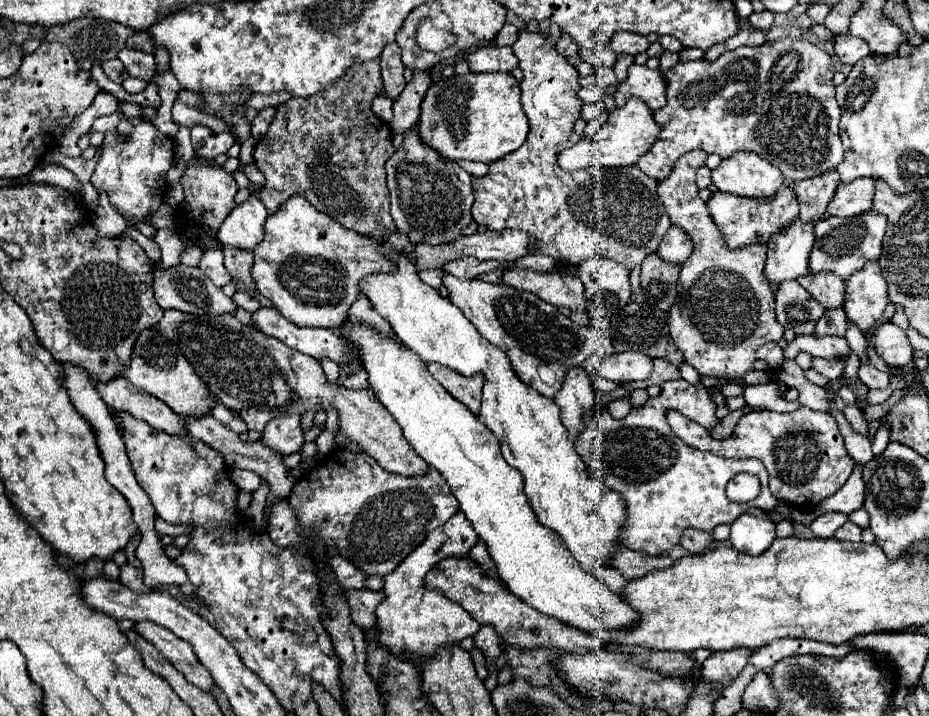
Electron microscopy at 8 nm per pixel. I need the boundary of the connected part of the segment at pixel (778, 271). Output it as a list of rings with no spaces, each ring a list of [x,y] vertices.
[[[798,220],[778,236],[768,240],[768,260],[764,276],[770,284],[798,280],[808,272],[808,254],[814,244],[814,228],[802,228]]]

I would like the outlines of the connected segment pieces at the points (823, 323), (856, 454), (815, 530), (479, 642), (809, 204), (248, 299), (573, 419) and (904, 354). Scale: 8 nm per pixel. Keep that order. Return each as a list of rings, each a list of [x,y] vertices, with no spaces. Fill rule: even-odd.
[[[842,308],[826,310],[824,316],[816,322],[816,336],[844,336],[846,334],[846,314]]]
[[[834,412],[834,418],[836,418],[836,422],[838,422],[840,434],[844,436],[848,454],[850,454],[856,462],[860,462],[860,464],[866,464],[868,460],[872,460],[872,458],[874,458],[874,454],[872,454],[872,440],[866,438],[866,436],[862,436],[862,434],[856,434],[856,432],[852,430],[852,426],[848,424],[848,420],[844,418],[842,412]]]
[[[830,512],[830,514],[824,514],[824,516],[816,518],[814,522],[810,522],[810,530],[816,538],[832,538],[834,532],[840,528],[840,524],[846,520],[848,520],[846,514]]]
[[[482,626],[482,628],[474,634],[474,646],[478,646],[478,648],[484,652],[486,660],[490,660],[492,664],[496,664],[496,658],[498,658],[500,652],[502,652],[500,640],[498,640],[494,628],[490,628],[490,626]]]
[[[826,172],[826,176],[814,176],[810,180],[798,182],[794,186],[794,196],[800,208],[800,222],[816,224],[818,220],[822,220],[838,184],[838,172]]]
[[[240,290],[235,293],[232,299],[238,307],[243,308],[250,313],[255,312],[261,307],[261,304],[255,298],[252,298],[249,294]]]
[[[574,366],[566,372],[562,388],[556,392],[554,402],[560,406],[562,424],[570,434],[580,434],[584,430],[584,418],[592,414],[594,408],[594,388],[588,372],[582,366]]]
[[[892,322],[882,324],[874,334],[876,352],[882,356],[882,360],[888,366],[904,366],[912,360],[912,346],[908,342],[908,336],[902,328],[894,326]]]

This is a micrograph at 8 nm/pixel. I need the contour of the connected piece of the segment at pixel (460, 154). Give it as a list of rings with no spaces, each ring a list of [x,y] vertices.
[[[468,72],[462,76],[462,82],[458,74],[452,78],[442,78],[428,88],[416,128],[418,128],[420,140],[448,160],[478,160],[486,164],[496,162],[506,154],[518,150],[528,136],[528,118],[520,104],[520,84],[512,74]]]

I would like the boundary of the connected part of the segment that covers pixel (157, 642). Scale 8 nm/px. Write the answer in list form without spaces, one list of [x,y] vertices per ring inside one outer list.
[[[142,620],[142,622],[134,622],[134,630],[146,638],[150,644],[154,644],[158,648],[158,652],[178,670],[186,676],[188,682],[192,682],[198,688],[212,688],[214,680],[210,680],[210,672],[206,672],[206,668],[202,668],[202,664],[198,664],[198,658],[194,656],[190,644],[186,644],[184,640],[180,640],[178,636],[174,636],[168,628],[154,624],[150,620]]]

